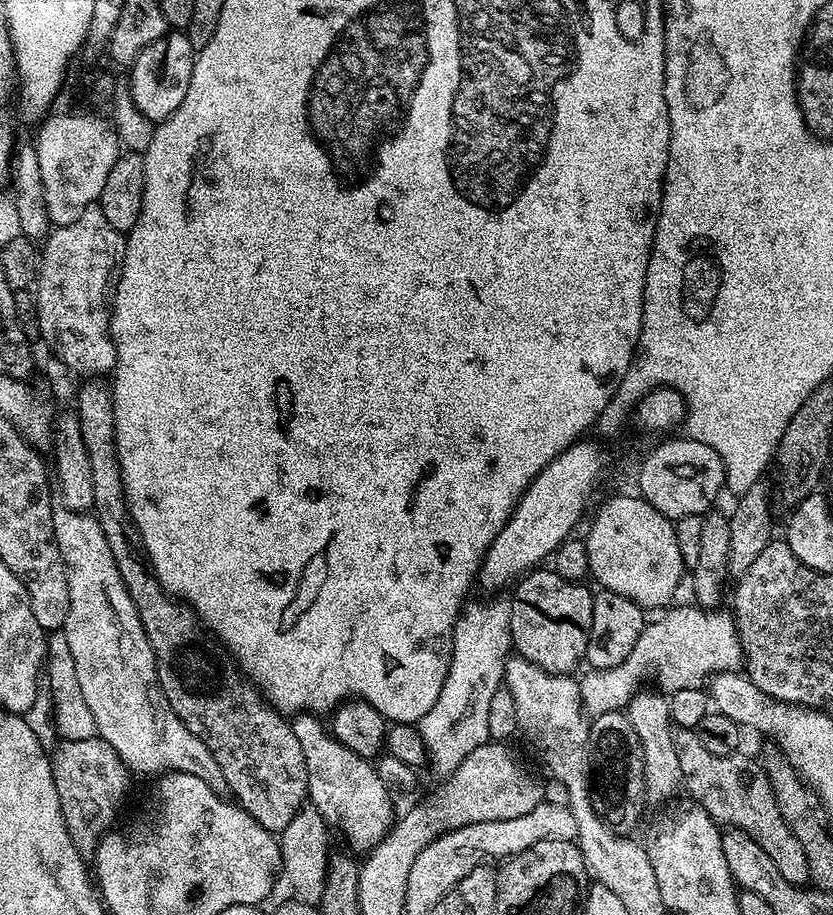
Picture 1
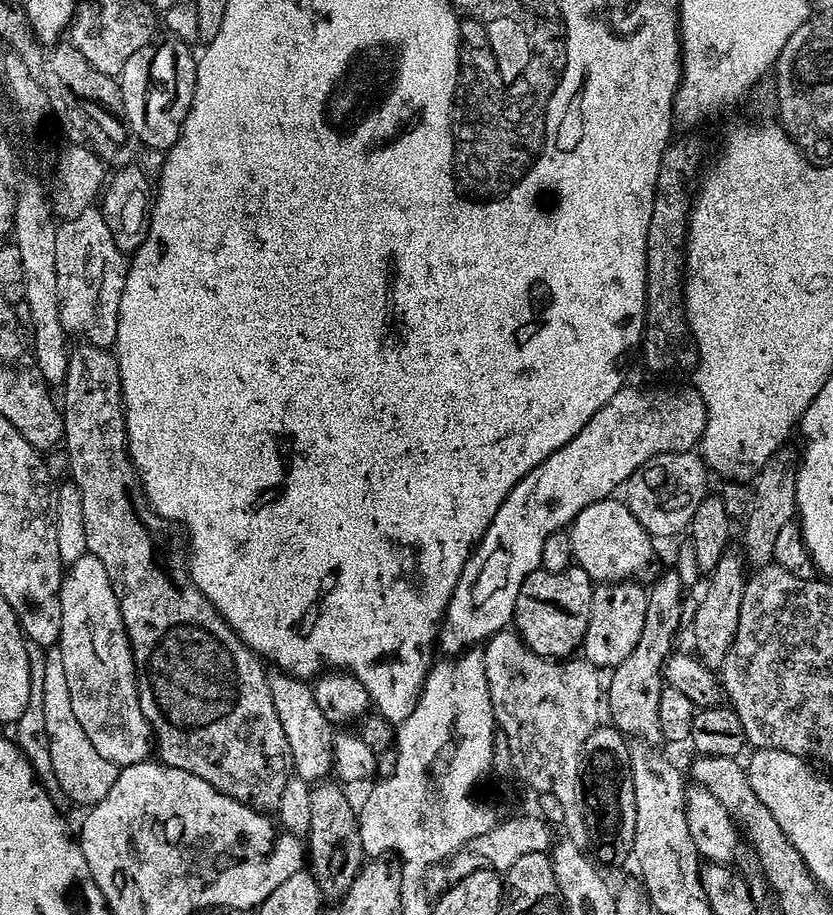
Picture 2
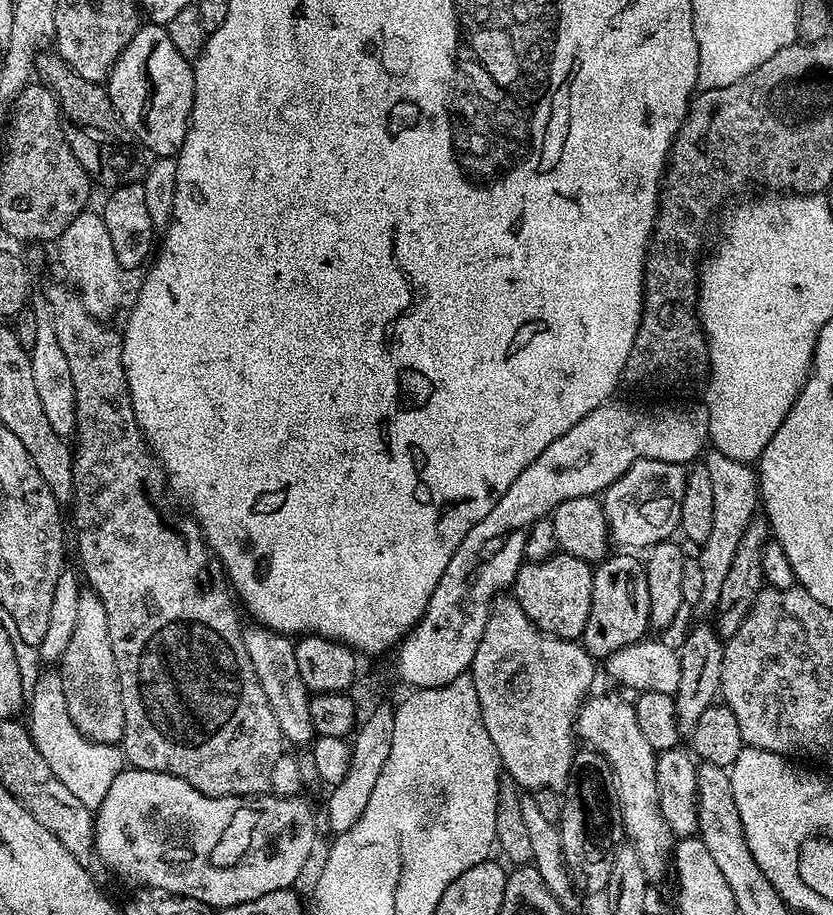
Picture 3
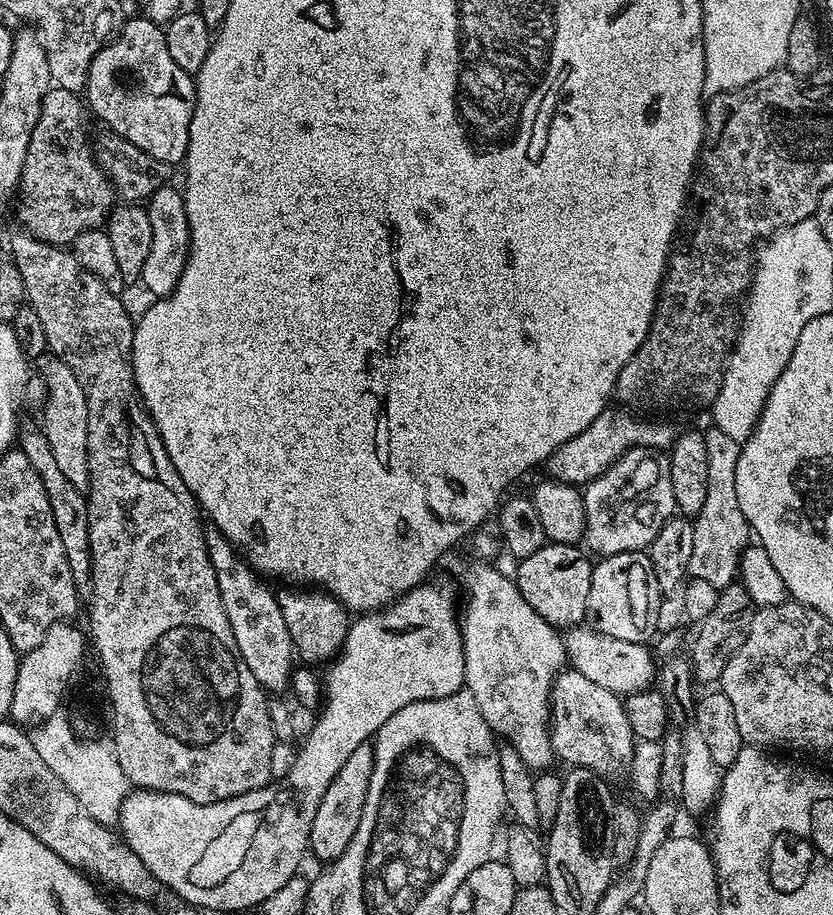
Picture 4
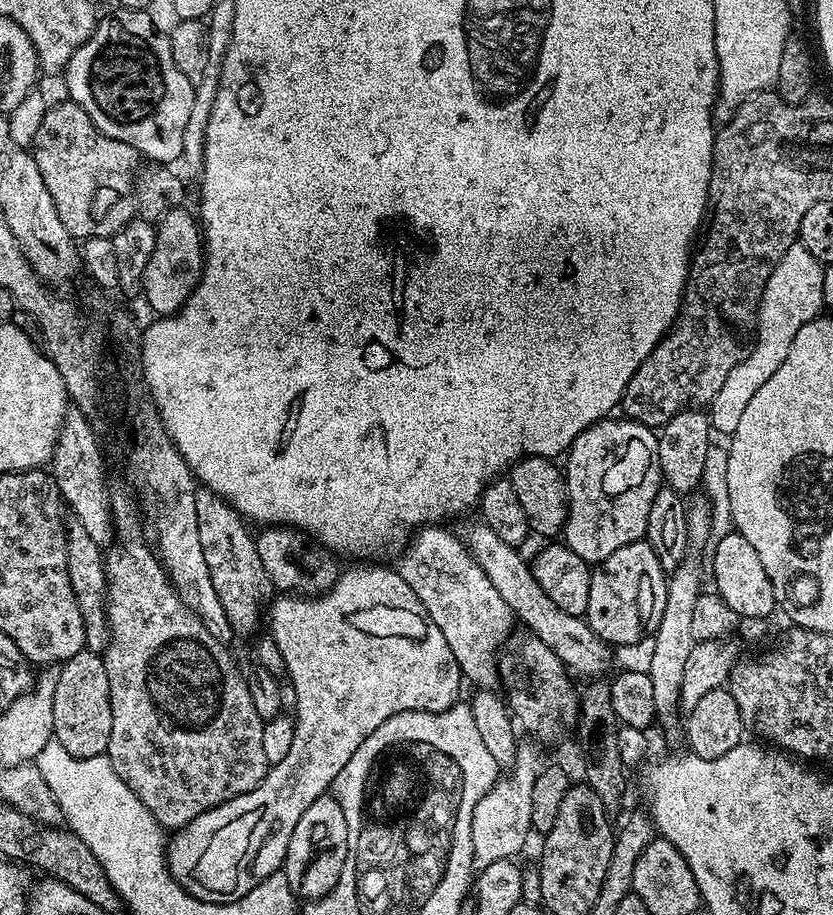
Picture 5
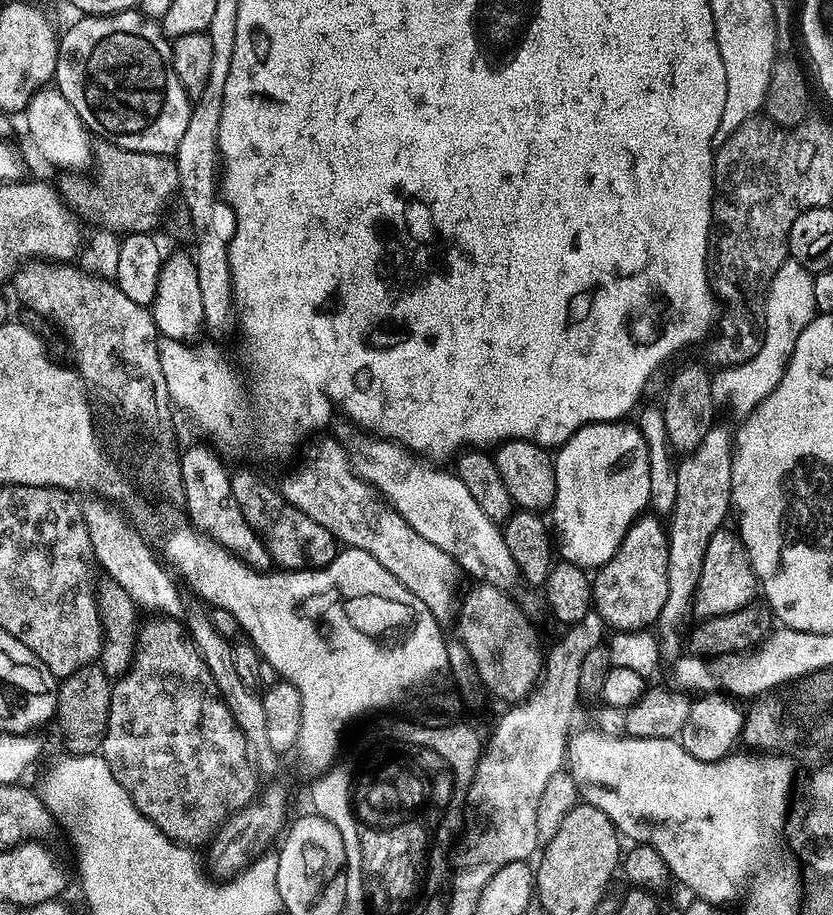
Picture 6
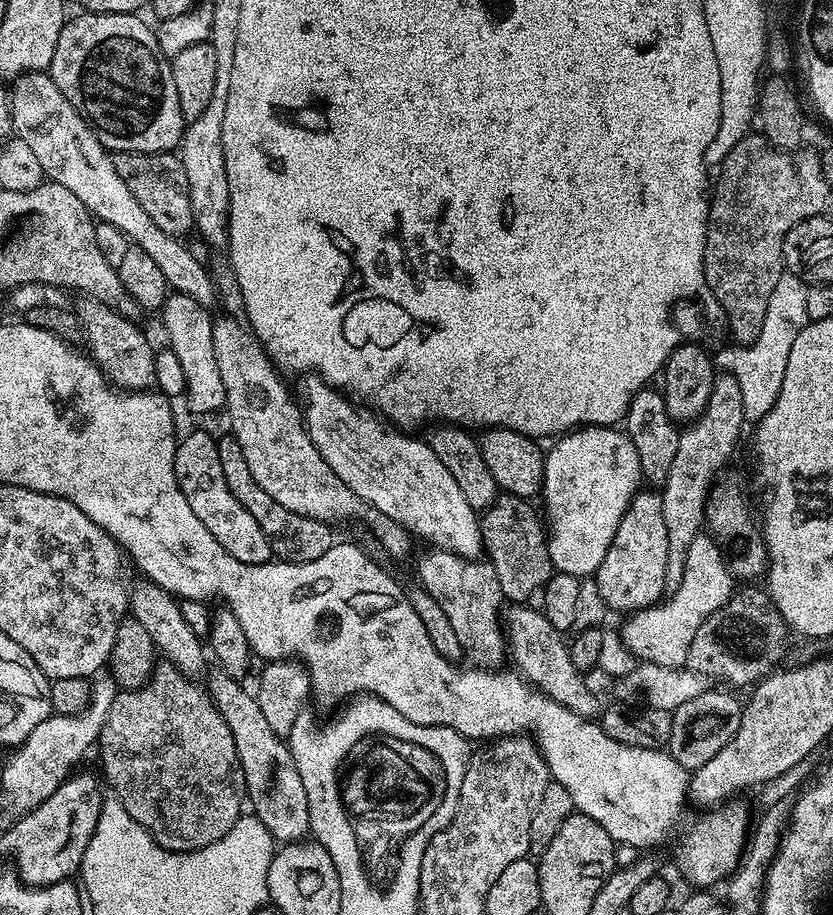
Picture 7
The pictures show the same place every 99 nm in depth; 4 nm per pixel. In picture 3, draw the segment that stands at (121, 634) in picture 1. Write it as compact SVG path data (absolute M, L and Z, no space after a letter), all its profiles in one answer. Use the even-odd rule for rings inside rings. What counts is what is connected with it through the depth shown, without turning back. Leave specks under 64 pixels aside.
M91 590L80 593L78 622L74 622L74 634L70 638L70 646L66 646L58 662L58 671L62 678L62 690L66 690L66 710L70 710L74 726L78 726L81 734L94 742L119 745L124 739L124 711L118 666L114 662L114 650L110 650L106 608Z

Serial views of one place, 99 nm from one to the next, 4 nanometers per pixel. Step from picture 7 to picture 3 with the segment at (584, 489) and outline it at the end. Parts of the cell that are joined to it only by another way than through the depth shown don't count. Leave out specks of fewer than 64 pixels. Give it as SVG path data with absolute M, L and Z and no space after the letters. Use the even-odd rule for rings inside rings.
M639 460L622 474L608 487L602 494L602 503L606 522L608 523L608 535L613 545L621 544L621 549L636 550L632 548L641 548L647 550L653 544L661 544L662 541L669 539L677 531L680 522L680 503L684 493L685 469L679 464L662 462L661 460Z

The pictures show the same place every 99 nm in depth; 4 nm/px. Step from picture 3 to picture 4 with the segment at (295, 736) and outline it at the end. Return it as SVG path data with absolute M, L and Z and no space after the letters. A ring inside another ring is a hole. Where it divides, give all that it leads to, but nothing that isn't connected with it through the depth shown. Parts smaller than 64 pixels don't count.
M205 527L204 541L210 566L214 566L214 578L218 580L218 594L222 594L222 610L226 610L230 630L234 630L234 642L242 662L246 662L261 688L272 694L287 693L294 671L294 649L290 630L286 630L286 618L282 618L276 601L276 592L264 585L267 583L216 528Z

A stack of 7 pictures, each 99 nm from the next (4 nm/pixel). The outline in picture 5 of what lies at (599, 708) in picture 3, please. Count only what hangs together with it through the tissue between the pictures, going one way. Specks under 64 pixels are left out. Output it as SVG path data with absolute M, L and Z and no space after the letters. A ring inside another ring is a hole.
M531 634L523 635L517 635L511 641L512 649L498 662L506 703L521 729L529 728L534 735L552 740L563 734L567 724L568 727L575 725L576 714L580 711L578 688L577 685L572 685L573 677L569 669L564 667L558 654L554 654L554 650L546 646L546 642Z

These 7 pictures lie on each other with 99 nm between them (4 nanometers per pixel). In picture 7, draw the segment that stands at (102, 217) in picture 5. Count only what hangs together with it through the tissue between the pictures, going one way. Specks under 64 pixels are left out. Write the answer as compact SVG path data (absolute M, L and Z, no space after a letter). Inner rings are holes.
M117 152L111 157L118 175L129 187L130 193L138 200L138 205L146 210L158 229L170 236L184 238L193 231L192 207L186 170L179 155L170 152Z

